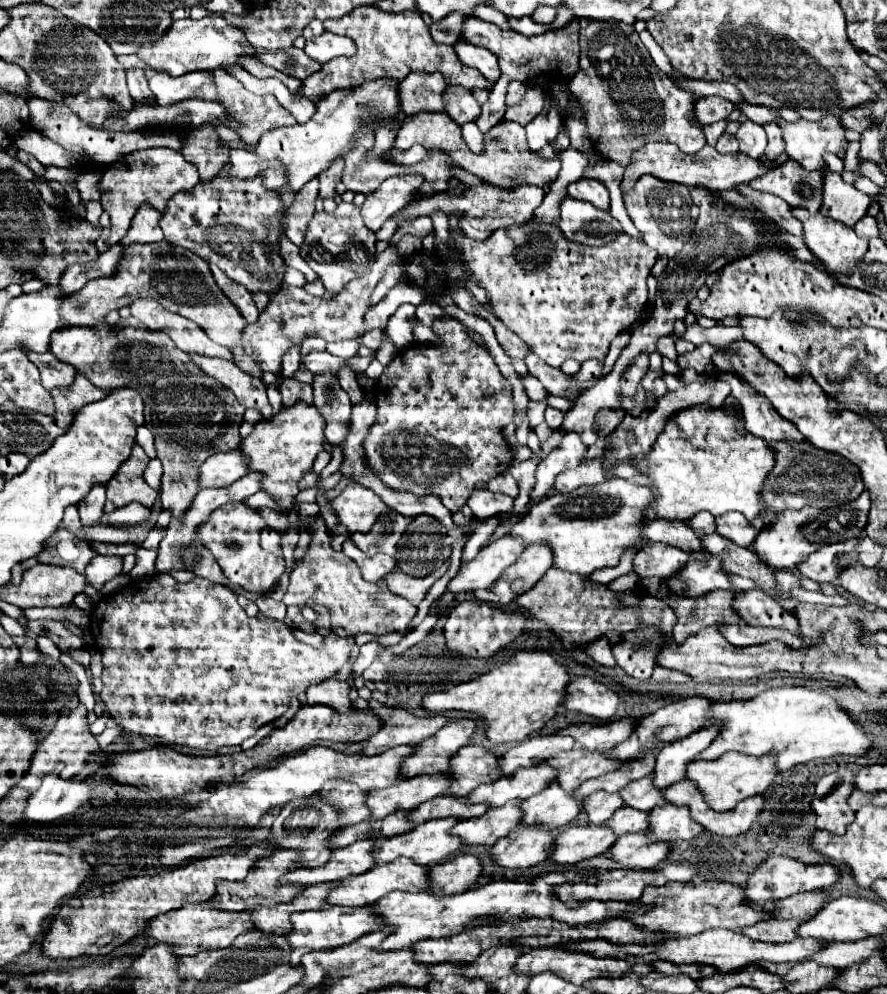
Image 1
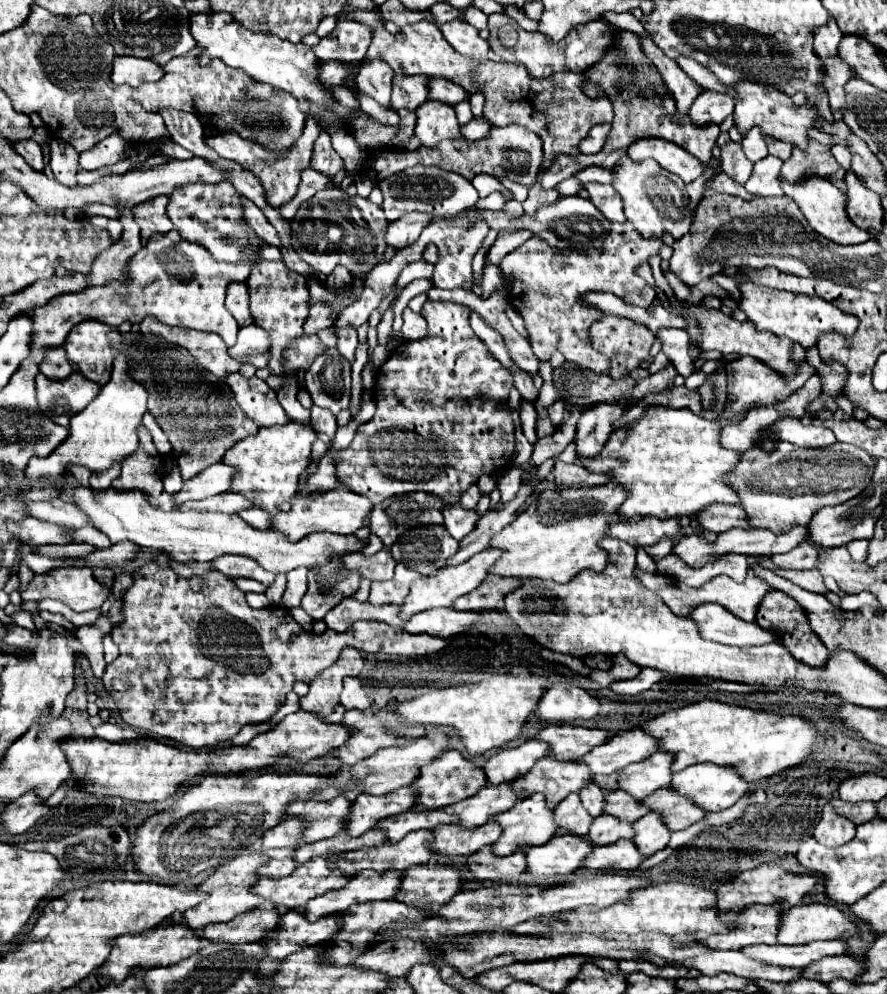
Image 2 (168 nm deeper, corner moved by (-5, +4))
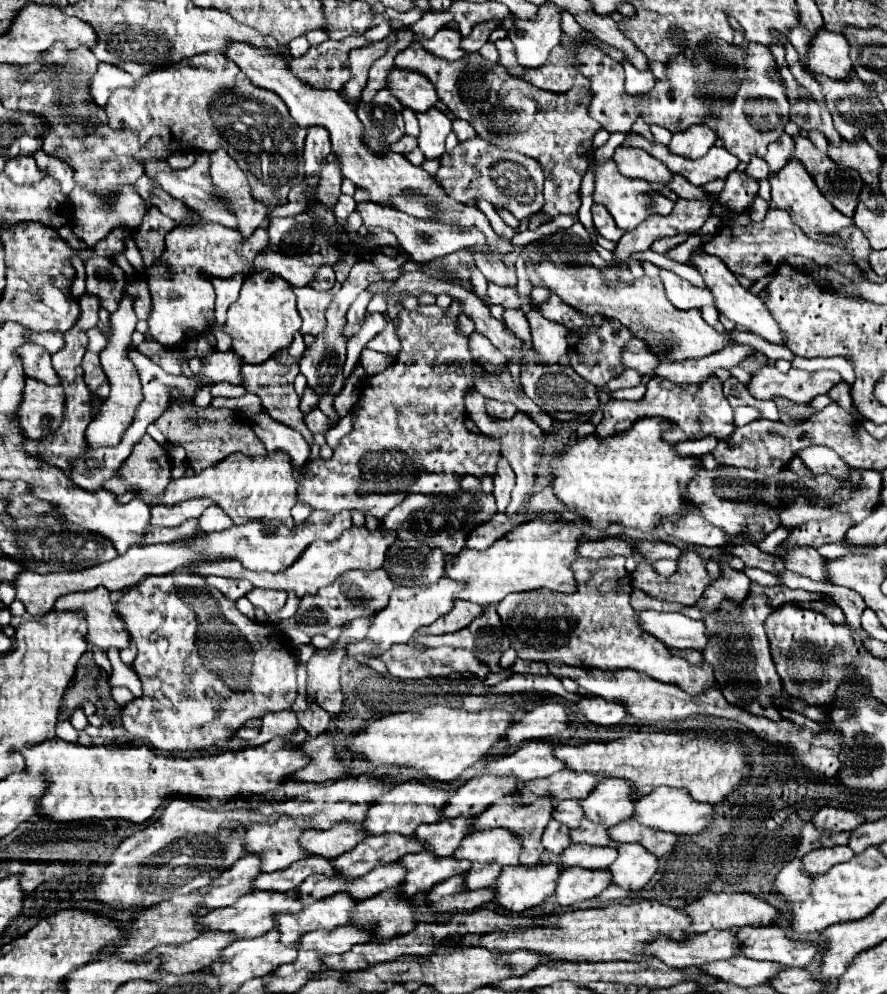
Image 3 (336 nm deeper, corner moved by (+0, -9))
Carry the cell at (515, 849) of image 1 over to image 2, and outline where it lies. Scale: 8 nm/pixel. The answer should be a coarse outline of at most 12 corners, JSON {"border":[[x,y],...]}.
{"border":[[487,845],[469,855],[473,879],[513,883],[527,871],[525,849],[507,857]]}

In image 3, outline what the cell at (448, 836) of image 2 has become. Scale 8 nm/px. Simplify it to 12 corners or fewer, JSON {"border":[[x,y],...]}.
{"border":[[426,850],[400,858],[406,878],[400,898],[414,898],[434,884],[470,870],[452,856]]}

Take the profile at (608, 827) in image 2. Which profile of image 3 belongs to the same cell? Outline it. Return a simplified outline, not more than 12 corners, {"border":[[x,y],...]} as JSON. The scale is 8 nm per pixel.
{"border":[[570,844],[562,866],[606,870],[616,848]]}

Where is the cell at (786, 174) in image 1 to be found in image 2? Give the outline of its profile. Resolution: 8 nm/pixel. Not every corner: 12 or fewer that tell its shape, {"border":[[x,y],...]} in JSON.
{"border":[[827,147],[793,149],[779,181],[823,177],[845,191],[845,169]]}

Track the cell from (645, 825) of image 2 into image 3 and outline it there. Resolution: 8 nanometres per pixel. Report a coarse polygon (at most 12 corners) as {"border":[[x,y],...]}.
{"border":[[638,844],[618,846],[608,870],[612,884],[640,892],[654,876],[658,858]]}

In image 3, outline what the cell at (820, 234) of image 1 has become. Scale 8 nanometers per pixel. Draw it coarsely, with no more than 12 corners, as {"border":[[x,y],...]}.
{"border":[[790,160],[770,174],[774,206],[812,240],[836,240],[852,218],[840,214]]}

